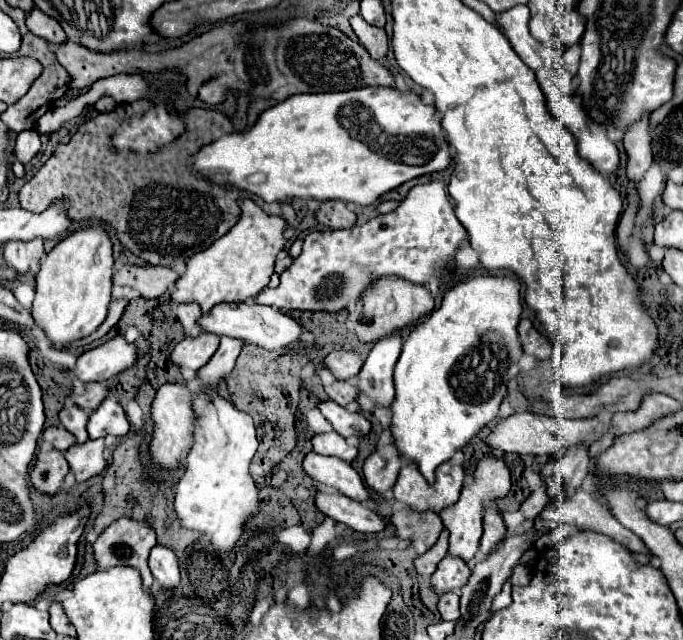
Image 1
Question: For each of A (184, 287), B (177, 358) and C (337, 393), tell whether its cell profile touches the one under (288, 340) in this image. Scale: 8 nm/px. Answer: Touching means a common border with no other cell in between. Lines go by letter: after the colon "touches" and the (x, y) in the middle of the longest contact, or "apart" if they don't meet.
A: touches (228, 302)
B: touches (212, 333)
C: apart

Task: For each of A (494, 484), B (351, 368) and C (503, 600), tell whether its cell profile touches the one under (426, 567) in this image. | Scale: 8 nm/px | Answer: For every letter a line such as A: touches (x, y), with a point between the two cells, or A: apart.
A: touches (448, 539)
B: apart
C: apart

